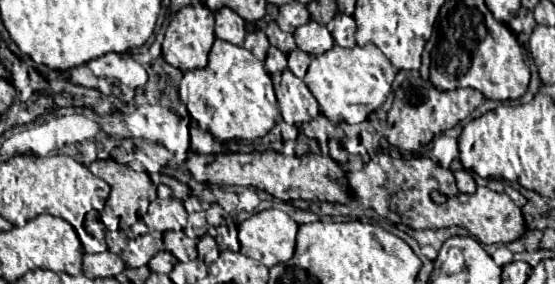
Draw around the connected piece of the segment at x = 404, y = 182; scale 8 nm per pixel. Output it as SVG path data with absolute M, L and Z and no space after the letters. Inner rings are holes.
M376 155L360 171L346 173L346 187L350 197L364 207L374 209L380 217L392 223L404 223L412 229L442 229L442 227L464 227L480 243L508 243L524 233L524 219L520 207L506 193L478 187L472 195L460 195L450 169L444 169L430 157L392 159L390 155ZM438 189L448 195L444 205L436 205L430 199L430 191Z

